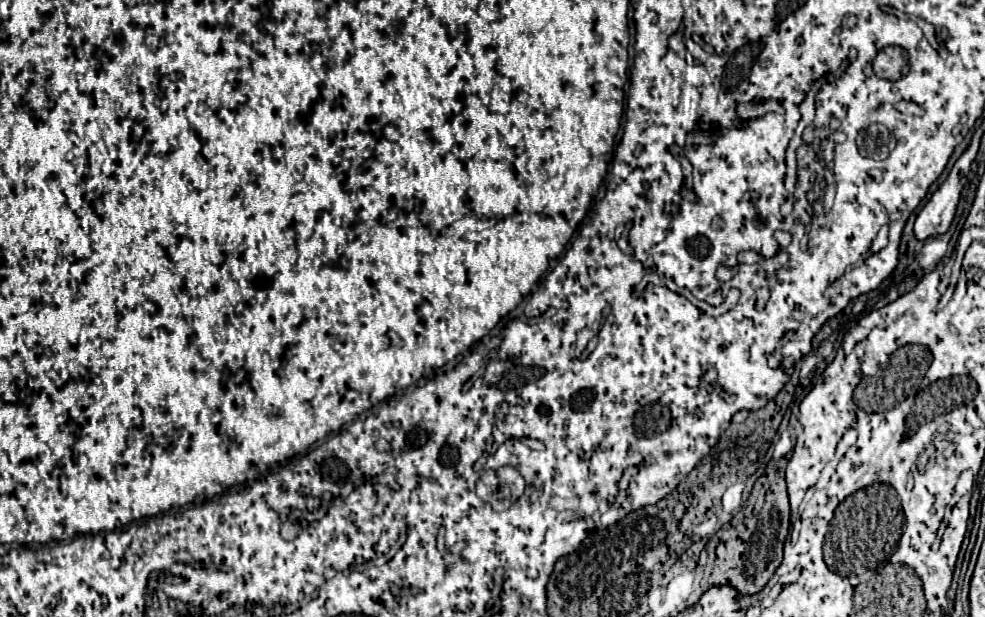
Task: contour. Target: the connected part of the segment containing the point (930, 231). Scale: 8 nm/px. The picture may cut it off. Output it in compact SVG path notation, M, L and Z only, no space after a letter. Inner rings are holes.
M952 169L948 179L940 185L940 189L928 199L928 203L918 213L916 223L914 223L916 239L924 241L928 237L942 235L948 231L948 227L954 219L956 205L958 205L960 191L963 190L963 187L960 171Z

